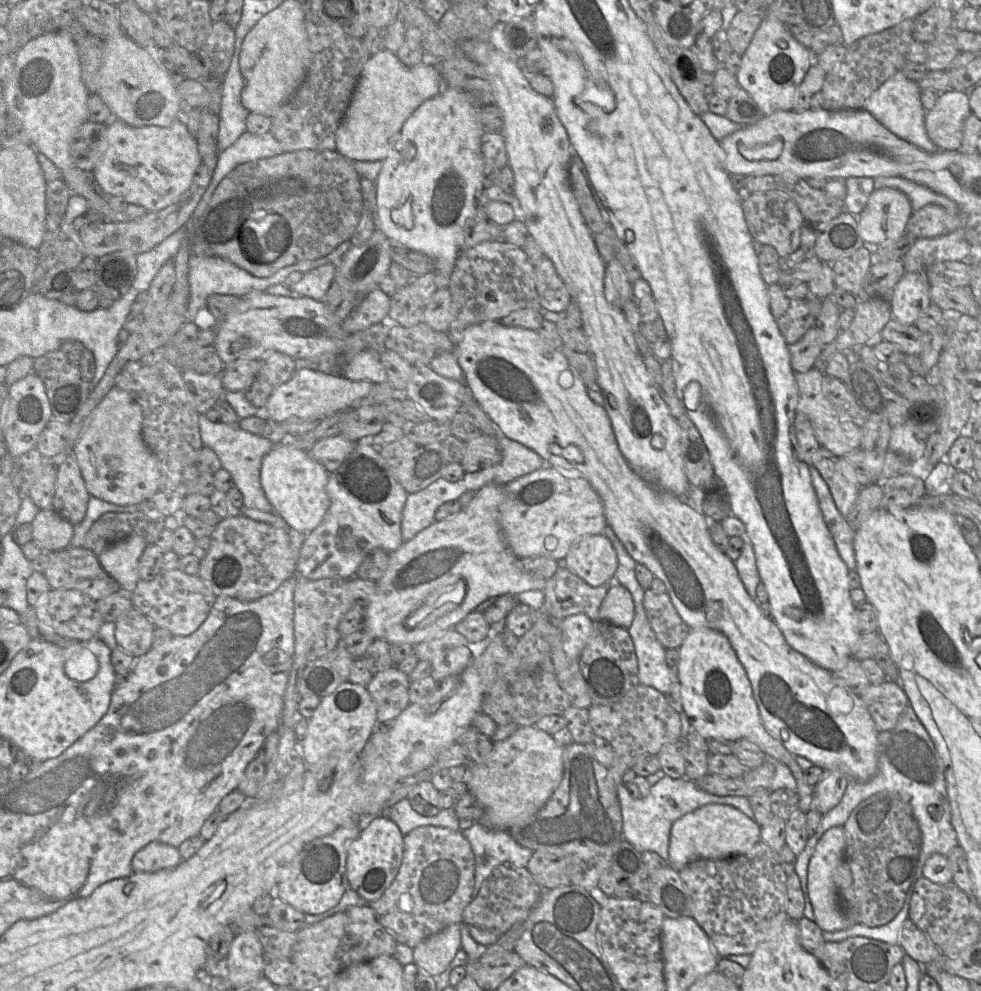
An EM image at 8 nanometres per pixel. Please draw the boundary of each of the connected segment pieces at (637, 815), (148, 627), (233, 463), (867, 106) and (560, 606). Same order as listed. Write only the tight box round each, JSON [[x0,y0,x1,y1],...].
[[617,769,755,862],[115,607,154,658],[199,414,277,513],[862,71,940,153],[543,566,613,622]]

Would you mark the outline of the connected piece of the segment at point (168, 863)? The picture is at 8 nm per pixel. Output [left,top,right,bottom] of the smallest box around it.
[132,841,182,873]

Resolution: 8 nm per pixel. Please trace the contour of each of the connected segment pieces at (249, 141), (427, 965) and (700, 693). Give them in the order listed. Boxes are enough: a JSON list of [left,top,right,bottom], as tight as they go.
[[184,131,283,240],[413,924,461,975],[676,628,813,813]]

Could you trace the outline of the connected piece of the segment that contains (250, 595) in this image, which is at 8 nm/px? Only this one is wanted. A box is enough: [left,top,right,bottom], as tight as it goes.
[198,514,298,600]

